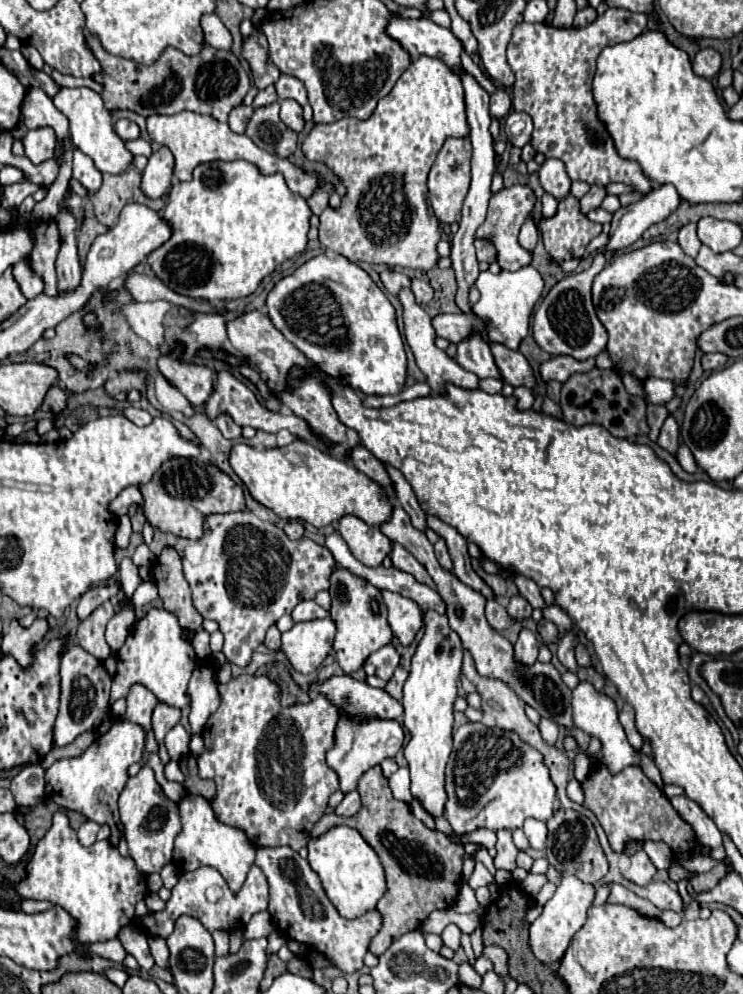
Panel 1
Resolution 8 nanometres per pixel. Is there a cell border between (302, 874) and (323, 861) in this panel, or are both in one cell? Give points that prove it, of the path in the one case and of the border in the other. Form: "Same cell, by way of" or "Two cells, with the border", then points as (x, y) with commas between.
Two cells, with the border (308, 859), (311, 869), (319, 875), (329, 901), (335, 906), (337, 913), (341, 915)

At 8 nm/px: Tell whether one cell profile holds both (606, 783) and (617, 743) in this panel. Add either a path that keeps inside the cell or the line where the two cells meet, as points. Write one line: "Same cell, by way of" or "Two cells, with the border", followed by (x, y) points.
Two cells, with the border (595, 765), (603, 764), (607, 767), (609, 773), (613, 775), (622, 771), (625, 767), (640, 767), (643, 773), (659, 789), (663, 790)

